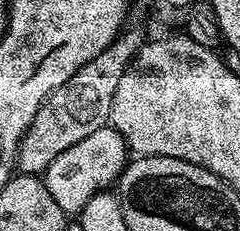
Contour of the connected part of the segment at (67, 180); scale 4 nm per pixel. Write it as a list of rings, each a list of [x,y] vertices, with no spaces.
[[[106,127],[87,135],[87,139],[79,139],[79,143],[75,143],[75,147],[67,147],[63,155],[55,155],[55,159],[51,159],[45,168],[43,180],[47,191],[51,191],[51,199],[55,199],[67,215],[77,215],[93,196],[108,190],[120,178],[126,164],[127,150],[123,135]]]

